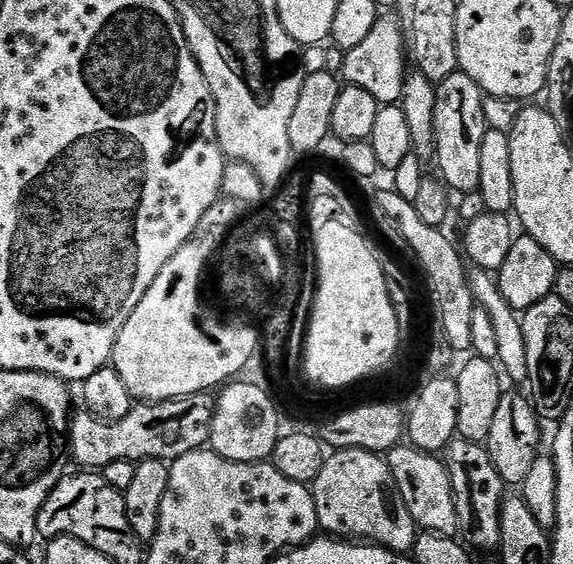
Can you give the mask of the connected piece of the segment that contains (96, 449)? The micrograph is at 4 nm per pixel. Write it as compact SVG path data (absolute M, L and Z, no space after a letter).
M209 393L193 394L183 398L173 398L167 402L148 402L131 405L130 411L122 420L101 422L85 412L75 413L68 426L68 450L82 468L101 468L116 460L140 463L151 458L173 464L177 458L193 450L203 449L210 440L210 424L214 419L215 399Z

